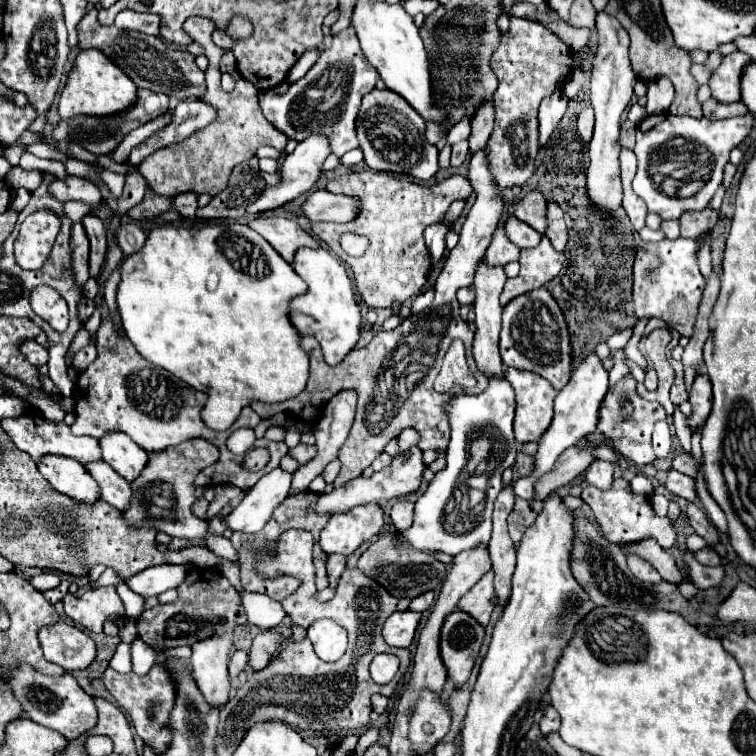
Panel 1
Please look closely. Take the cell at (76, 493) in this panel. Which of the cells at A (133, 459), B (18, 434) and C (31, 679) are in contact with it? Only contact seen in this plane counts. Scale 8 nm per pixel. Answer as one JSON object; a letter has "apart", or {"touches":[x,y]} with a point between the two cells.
{"A":"apart","B":{"touches":[62,456]},"C":"apart"}

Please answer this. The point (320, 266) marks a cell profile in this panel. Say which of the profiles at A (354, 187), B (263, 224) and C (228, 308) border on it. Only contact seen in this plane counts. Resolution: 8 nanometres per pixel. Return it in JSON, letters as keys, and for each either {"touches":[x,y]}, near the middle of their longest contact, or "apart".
{"A":{"touches":[345,266]},"B":{"touches":[304,248]},"C":{"touches":[295,297]}}

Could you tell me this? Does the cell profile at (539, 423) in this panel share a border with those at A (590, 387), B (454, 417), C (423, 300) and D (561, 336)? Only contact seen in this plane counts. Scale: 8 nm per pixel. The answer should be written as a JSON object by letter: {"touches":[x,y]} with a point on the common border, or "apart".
{"A":{"touches":[552,417]},"B":{"touches":[515,408]},"C":"apart","D":{"touches":[534,373]}}

